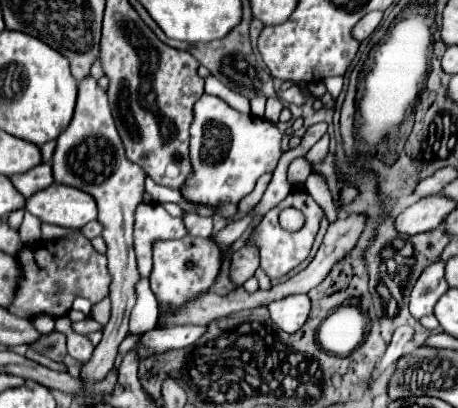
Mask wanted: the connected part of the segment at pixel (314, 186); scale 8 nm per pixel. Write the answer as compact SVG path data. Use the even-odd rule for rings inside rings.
M312 172L305 182L305 190L324 209L324 213L328 215L328 221L334 223L336 221L336 209L332 205L332 196L324 177Z

